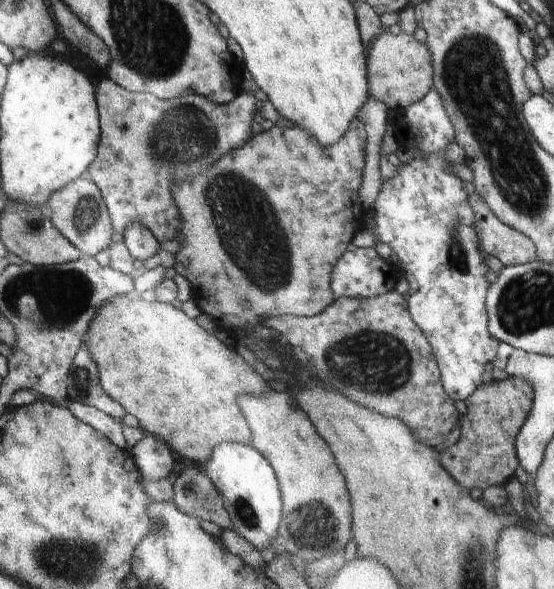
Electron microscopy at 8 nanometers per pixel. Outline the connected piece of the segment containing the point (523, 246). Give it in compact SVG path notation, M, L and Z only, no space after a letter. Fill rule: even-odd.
M479 194L469 195L468 200L475 210L475 229L487 256L497 257L505 266L528 264L538 259L534 243L519 230L505 225Z

